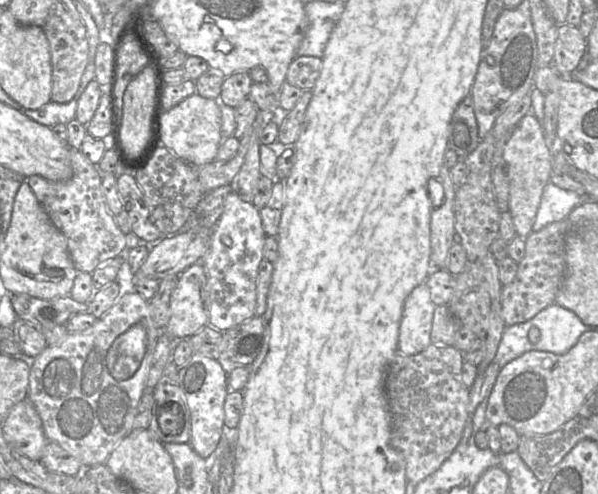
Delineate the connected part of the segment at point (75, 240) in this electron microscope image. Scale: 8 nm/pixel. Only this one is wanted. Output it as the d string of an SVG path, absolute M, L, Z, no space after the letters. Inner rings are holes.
M69 148L73 175L66 181L52 181L39 175L26 178L53 225L65 236L68 252L77 271L92 273L101 263L119 257L127 248L126 236L108 210L97 165L79 149Z

